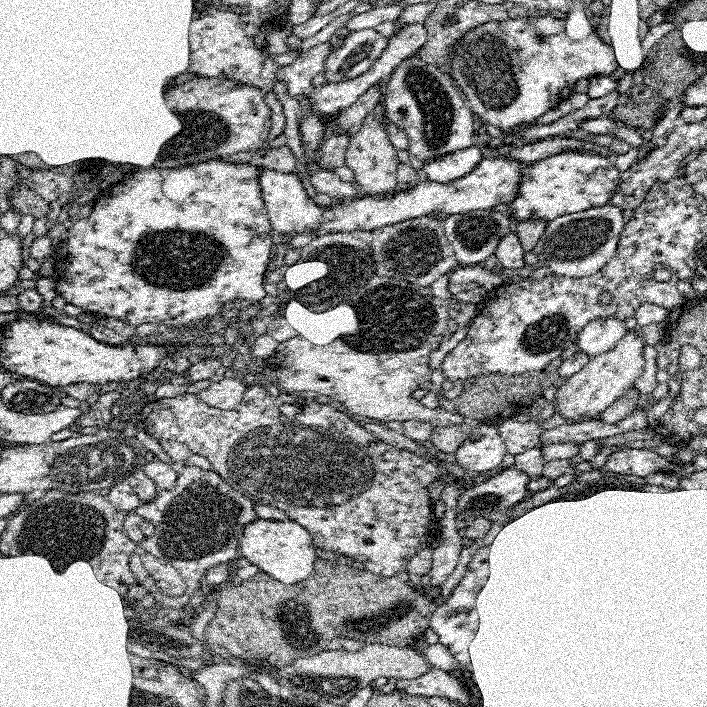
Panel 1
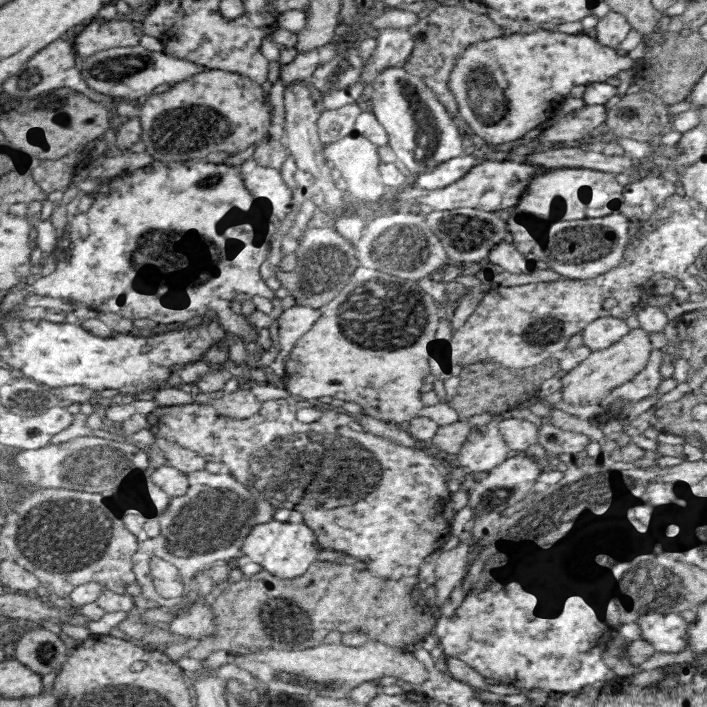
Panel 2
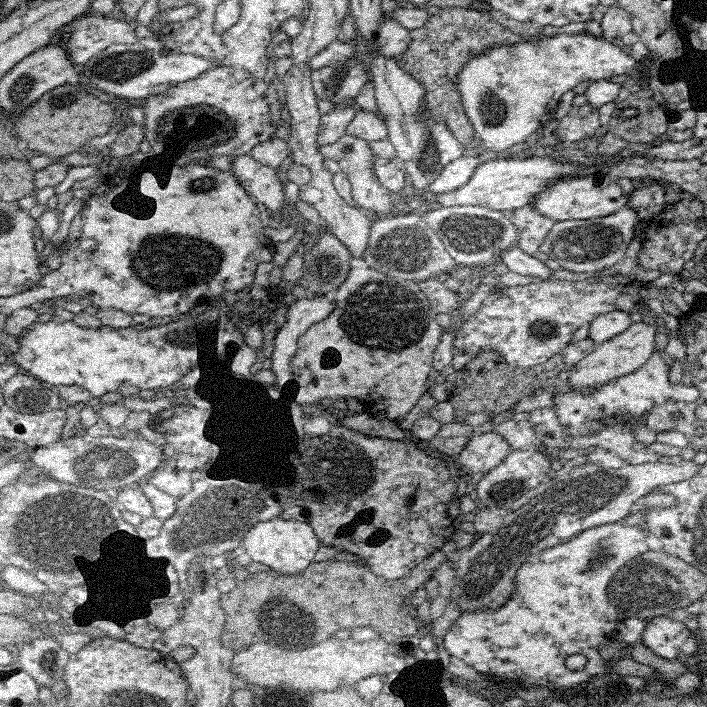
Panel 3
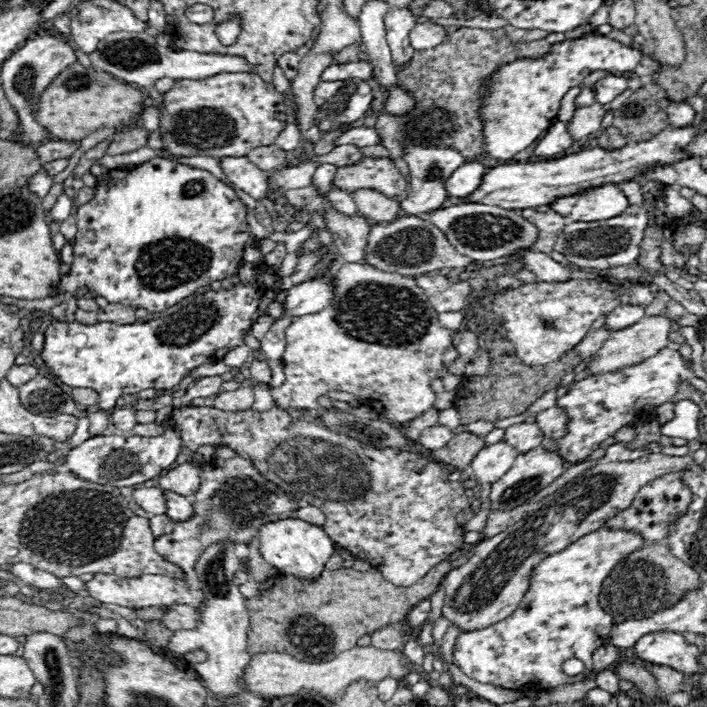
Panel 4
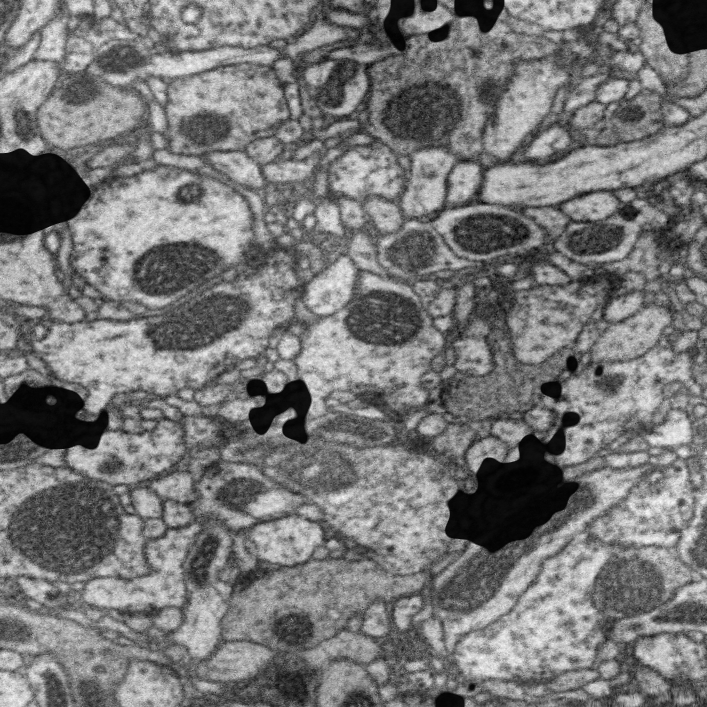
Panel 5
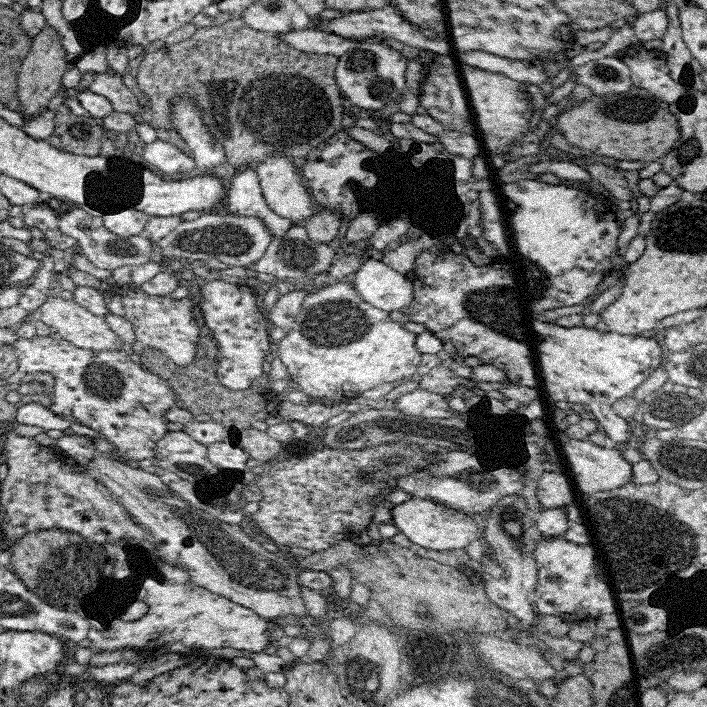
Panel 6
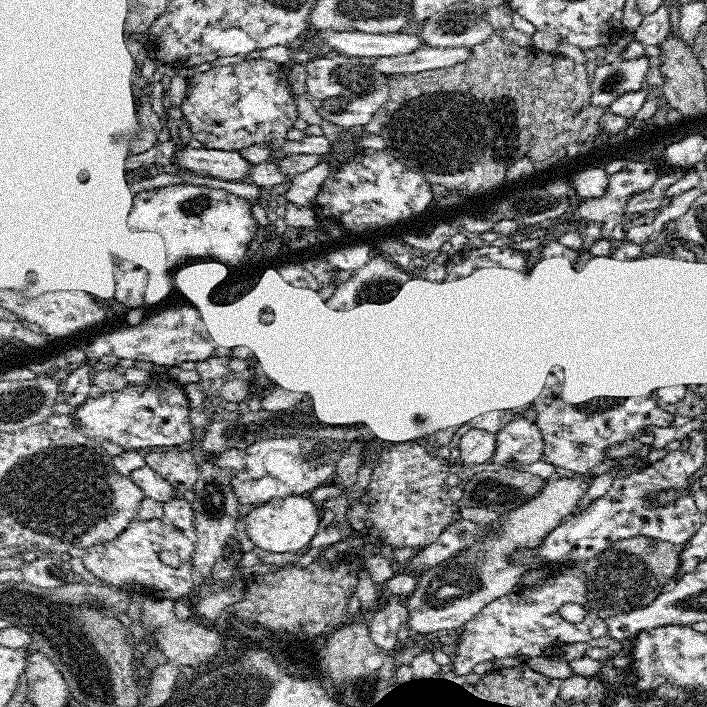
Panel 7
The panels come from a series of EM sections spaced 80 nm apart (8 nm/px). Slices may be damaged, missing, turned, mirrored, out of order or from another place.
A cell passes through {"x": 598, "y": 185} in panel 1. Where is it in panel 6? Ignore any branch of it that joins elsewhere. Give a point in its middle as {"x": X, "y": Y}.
{"x": 126, "y": 222}

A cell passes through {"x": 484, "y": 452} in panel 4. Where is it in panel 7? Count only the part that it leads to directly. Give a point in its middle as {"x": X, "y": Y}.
{"x": 476, "y": 446}

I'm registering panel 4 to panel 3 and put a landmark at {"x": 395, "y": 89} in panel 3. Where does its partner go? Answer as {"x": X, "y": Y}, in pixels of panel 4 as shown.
{"x": 400, "y": 104}

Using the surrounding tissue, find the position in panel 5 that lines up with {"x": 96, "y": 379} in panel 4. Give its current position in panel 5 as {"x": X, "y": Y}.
{"x": 84, "y": 376}

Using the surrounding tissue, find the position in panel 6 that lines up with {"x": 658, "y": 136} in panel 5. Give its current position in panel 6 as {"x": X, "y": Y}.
{"x": 57, "y": 152}

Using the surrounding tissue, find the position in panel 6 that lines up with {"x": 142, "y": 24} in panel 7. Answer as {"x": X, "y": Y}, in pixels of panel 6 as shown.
{"x": 582, "y": 22}

